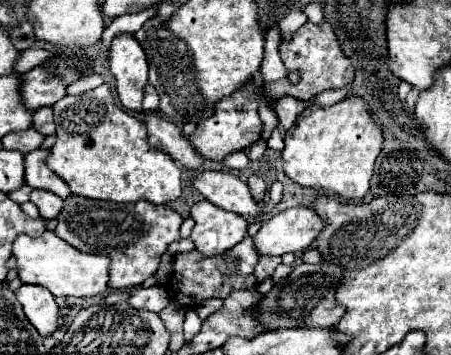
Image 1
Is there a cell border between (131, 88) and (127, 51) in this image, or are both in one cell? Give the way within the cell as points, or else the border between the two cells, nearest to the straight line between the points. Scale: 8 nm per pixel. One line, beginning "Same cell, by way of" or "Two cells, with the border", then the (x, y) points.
Same cell, by way of (120, 75)

